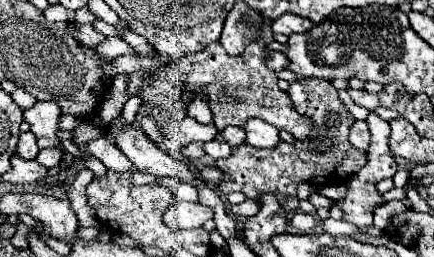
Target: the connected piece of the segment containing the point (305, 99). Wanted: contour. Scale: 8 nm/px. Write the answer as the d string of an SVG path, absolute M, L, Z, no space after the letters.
M307 79L305 83L291 83L289 97L295 103L299 113L311 115L315 119L315 131L311 143L279 143L273 149L253 149L251 145L243 143L241 147L233 147L233 153L227 159L217 159L217 167L223 171L223 181L219 183L219 189L223 193L241 191L249 199L261 199L263 195L275 195L279 205L291 213L299 207L297 199L297 183L311 181L311 185L339 185L345 183L353 173L357 173L365 161L367 155L359 149L353 149L349 143L349 125L355 121L345 105L341 103L337 89L331 85L331 81L325 79Z

